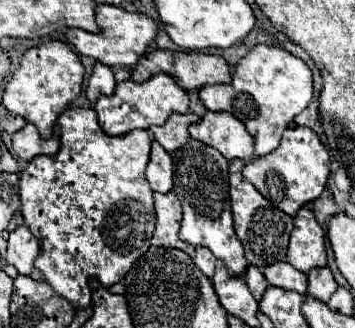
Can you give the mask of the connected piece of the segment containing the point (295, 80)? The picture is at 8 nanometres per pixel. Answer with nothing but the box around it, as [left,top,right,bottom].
[199,44,313,156]

